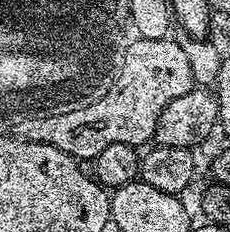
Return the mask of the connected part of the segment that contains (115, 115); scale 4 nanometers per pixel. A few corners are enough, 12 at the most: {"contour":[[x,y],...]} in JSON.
{"contour":[[135,38],[111,96],[17,124],[24,139],[93,161],[149,144],[196,86],[181,42]]}

